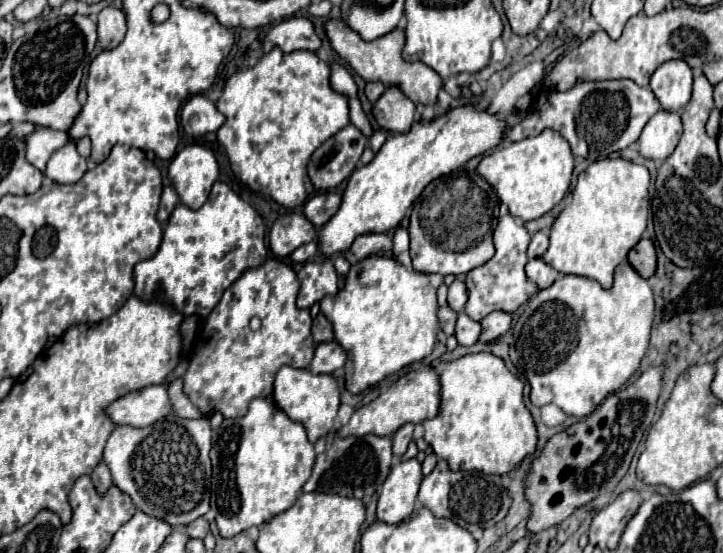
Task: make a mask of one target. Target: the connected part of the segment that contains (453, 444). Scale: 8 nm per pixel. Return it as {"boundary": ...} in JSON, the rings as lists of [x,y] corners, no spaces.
{"boundary":[[[476,352],[456,358],[446,364],[440,374],[440,410],[434,418],[422,422],[424,440],[432,446],[434,454],[444,458],[450,470],[480,470],[486,474],[506,474],[522,458],[536,450],[536,426],[530,410],[522,400],[522,382],[506,368],[504,360],[490,352]]]}

